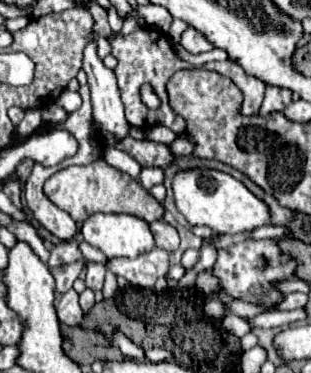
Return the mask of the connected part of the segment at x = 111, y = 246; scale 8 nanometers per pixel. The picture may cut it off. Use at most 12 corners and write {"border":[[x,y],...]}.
{"border":[[93,213],[81,235],[107,257],[155,247],[133,215]]}

